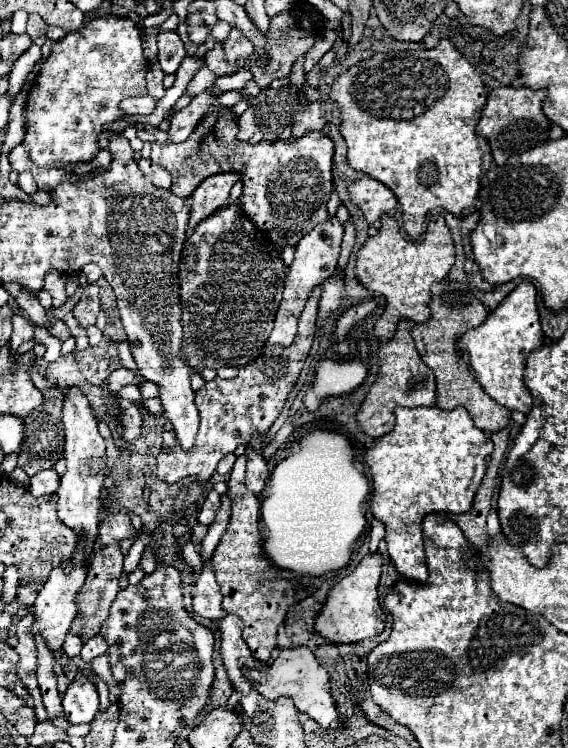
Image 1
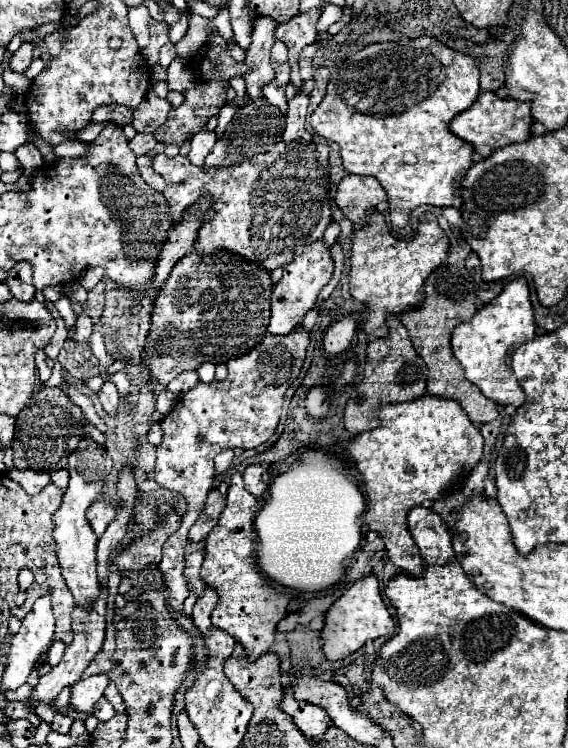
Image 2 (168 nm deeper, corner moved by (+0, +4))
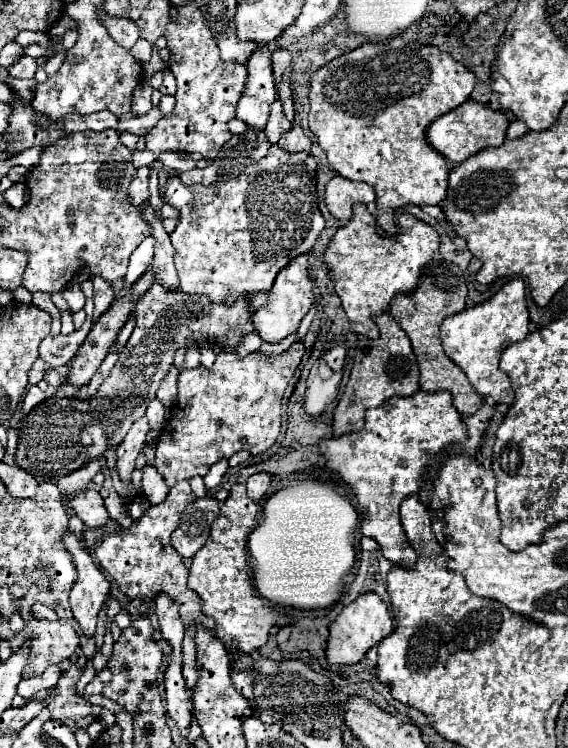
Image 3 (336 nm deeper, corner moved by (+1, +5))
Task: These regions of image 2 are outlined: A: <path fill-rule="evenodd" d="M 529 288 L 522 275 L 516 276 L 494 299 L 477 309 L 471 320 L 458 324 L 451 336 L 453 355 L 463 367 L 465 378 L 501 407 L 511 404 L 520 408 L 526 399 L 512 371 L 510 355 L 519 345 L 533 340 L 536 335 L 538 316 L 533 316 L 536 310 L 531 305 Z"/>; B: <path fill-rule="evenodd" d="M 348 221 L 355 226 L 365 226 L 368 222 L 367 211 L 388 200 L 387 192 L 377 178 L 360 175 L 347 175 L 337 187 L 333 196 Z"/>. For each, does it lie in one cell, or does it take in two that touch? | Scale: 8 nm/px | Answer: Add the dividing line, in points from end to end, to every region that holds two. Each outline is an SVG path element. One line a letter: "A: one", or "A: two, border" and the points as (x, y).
A: one
B: one

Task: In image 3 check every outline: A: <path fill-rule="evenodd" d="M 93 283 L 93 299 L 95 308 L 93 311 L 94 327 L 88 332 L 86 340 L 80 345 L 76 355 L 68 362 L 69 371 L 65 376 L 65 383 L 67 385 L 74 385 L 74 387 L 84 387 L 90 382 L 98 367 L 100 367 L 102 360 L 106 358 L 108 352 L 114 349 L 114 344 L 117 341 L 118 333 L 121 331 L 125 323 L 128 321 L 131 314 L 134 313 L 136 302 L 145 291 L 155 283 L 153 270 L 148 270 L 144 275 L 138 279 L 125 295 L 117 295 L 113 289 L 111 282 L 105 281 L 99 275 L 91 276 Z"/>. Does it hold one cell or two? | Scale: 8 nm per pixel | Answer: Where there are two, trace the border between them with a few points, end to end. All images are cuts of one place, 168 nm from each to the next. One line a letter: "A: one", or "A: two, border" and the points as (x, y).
A: two, border (118, 295), (108, 310), (94, 322)

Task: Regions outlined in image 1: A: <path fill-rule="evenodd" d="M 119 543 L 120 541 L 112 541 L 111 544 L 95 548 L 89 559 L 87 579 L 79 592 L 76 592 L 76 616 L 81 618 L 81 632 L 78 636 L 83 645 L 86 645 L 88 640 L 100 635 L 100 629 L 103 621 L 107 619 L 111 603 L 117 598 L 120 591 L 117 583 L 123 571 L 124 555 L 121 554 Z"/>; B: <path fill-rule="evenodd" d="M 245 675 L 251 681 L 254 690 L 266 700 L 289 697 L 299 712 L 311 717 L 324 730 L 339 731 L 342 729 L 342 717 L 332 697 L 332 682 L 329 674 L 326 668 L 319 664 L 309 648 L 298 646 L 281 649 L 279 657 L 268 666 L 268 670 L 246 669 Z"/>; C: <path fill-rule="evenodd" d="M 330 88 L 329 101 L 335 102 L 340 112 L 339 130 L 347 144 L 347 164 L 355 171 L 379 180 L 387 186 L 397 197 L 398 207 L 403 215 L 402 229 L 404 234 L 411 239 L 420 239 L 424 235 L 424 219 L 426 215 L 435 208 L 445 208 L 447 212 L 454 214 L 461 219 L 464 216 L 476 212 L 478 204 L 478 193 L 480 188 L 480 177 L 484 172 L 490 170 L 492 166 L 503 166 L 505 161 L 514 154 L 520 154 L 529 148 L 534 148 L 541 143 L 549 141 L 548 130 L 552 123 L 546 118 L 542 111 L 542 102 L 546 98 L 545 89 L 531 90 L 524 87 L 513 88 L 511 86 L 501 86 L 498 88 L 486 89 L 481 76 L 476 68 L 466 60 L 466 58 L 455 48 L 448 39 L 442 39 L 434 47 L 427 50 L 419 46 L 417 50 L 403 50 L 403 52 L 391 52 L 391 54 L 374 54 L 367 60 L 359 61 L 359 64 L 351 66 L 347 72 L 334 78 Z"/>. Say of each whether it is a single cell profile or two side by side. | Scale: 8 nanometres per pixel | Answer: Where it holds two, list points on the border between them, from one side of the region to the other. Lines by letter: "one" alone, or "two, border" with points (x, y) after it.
A: one
B: one
C: two, border (489, 90), (474, 125), (474, 131), (488, 143), (494, 165)

